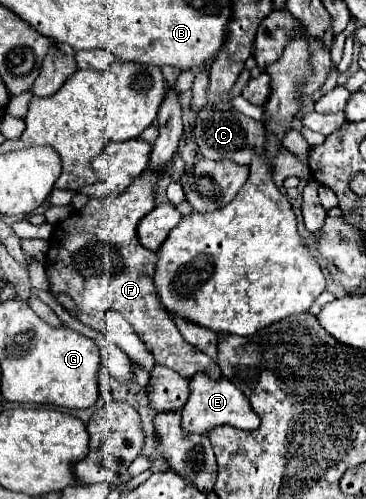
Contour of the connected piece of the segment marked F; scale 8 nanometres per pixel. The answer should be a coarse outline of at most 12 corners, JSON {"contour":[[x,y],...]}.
{"contour":[[164,171],[54,225],[50,293],[101,333],[114,309],[156,363],[222,377],[180,337],[138,223]]}

